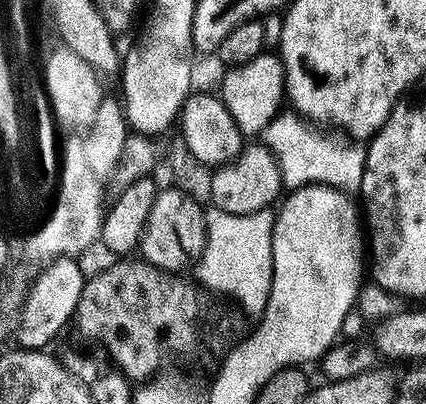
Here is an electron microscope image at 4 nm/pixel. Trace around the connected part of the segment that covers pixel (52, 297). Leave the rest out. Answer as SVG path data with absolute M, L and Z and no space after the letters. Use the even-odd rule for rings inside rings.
M57 257L49 261L39 270L40 273L32 281L28 294L23 294L18 306L20 318L16 321L16 342L21 349L49 348L48 344L64 329L64 324L71 322L76 314L78 299L82 299L82 291L86 273L80 270L79 260L70 257Z

